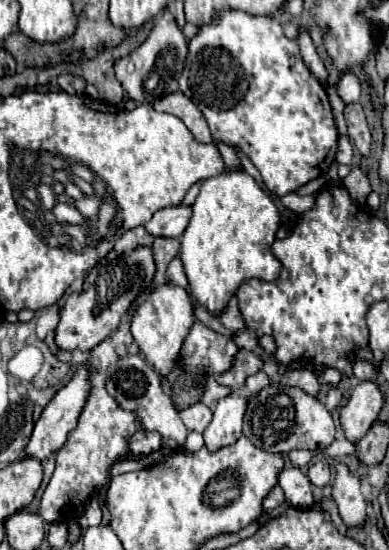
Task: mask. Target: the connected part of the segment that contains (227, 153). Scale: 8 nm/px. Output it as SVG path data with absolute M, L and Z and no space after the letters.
M218 142L218 144L216 144L216 148L218 148L220 156L222 156L222 162L224 162L228 168L242 168L240 160L236 158L236 152L234 152L230 146L226 146L226 144Z

